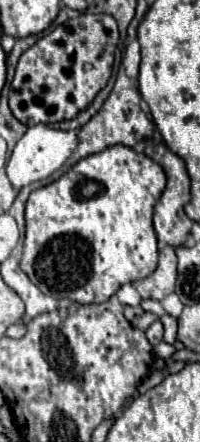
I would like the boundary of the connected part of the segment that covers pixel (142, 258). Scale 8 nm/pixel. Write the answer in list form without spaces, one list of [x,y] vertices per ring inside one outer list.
[[[114,145],[98,155],[78,161],[54,183],[30,193],[26,201],[26,233],[20,269],[46,295],[72,299],[76,303],[104,303],[124,283],[148,277],[158,265],[152,211],[166,187],[166,175],[158,163],[126,145]]]

